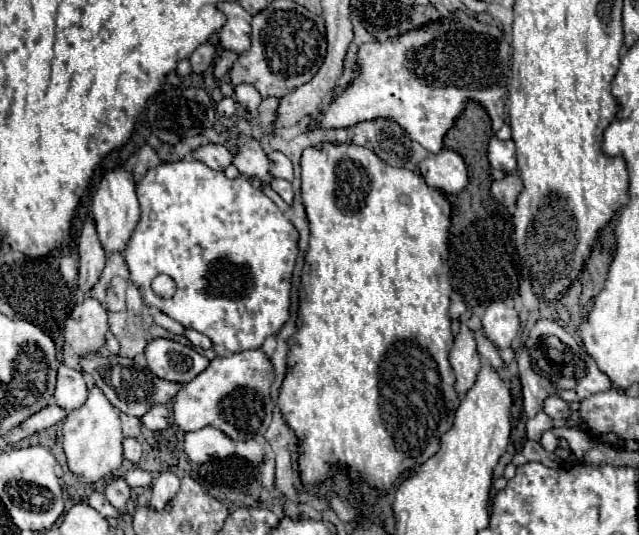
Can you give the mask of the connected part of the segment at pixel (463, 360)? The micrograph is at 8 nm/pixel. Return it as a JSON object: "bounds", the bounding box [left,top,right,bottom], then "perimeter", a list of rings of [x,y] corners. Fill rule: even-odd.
{"bounds":[449,323,481,397],"perimeter":[[[465,323],[461,325],[461,329],[455,337],[453,349],[449,351],[449,363],[451,363],[455,379],[457,379],[455,389],[457,389],[459,397],[463,397],[473,387],[473,381],[477,379],[477,373],[481,369],[481,355],[477,351],[475,333]]]}

